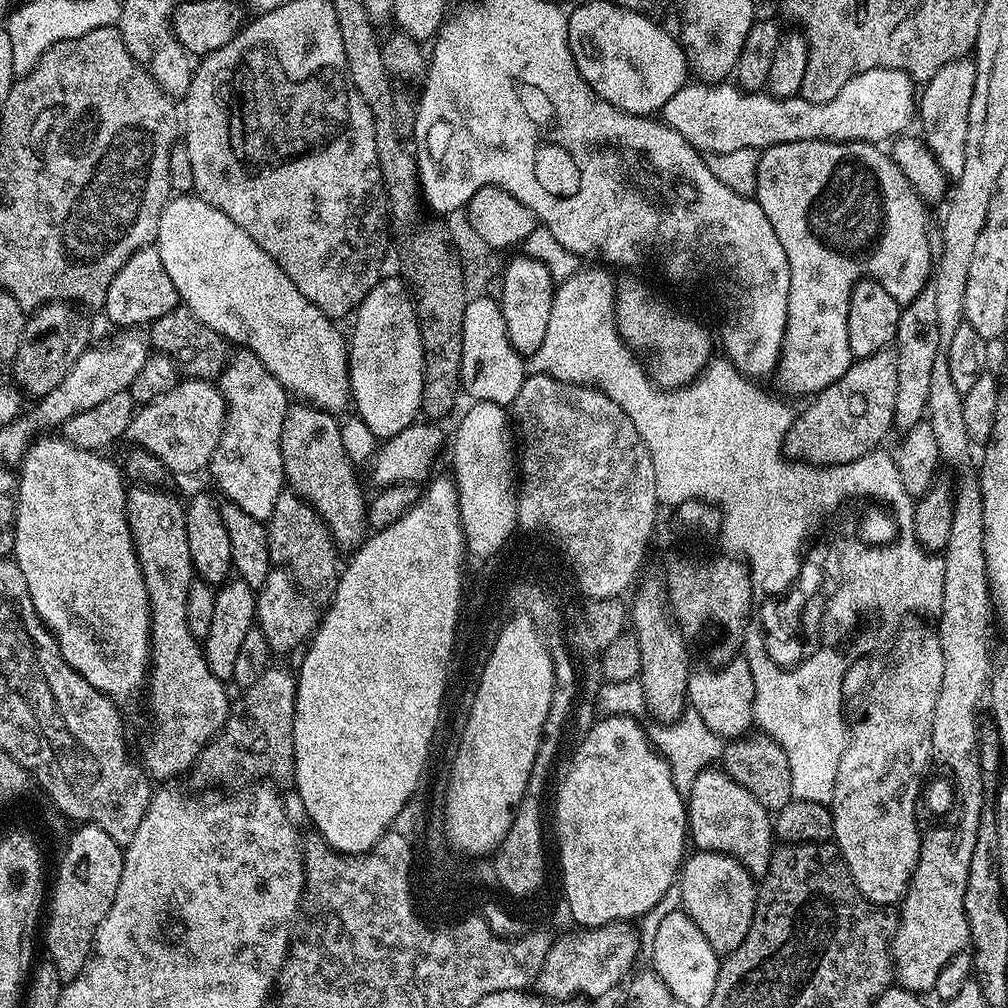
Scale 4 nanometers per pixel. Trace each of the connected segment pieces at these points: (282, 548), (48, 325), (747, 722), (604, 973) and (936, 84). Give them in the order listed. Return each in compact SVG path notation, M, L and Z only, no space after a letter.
M291 490L278 494L278 502L274 502L272 516L267 520L268 549L273 565L287 568L293 580L313 601L331 601L334 585L338 579L336 555L338 549L332 536L328 533L328 525L320 517L308 501L302 499Z
M56 301L44 304L29 315L21 345L18 346L18 354L12 361L13 381L23 393L39 398L54 390L66 378L74 362L89 347L88 326L78 311L80 310L71 303Z
M733 658L723 665L721 672L696 672L688 677L688 695L690 708L702 716L702 721L716 736L735 738L745 735L753 727L752 703L754 678L750 674L748 661Z
M629 921L572 931L576 932L570 932L557 941L555 939L549 945L534 981L535 991L539 995L553 1000L568 1000L579 996L598 998L627 979L637 954L640 954L639 937Z
M975 59L951 60L938 70L938 74L934 74L934 78L926 81L918 96L918 124L920 120L922 139L934 154L938 166L942 166L944 175L952 182L962 174L962 165L966 162L966 130L970 98L974 98L975 77Z

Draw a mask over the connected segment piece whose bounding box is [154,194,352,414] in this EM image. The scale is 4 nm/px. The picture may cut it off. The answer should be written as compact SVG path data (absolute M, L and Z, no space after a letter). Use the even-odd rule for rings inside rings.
M180 194L169 199L162 210L154 246L170 274L170 282L178 290L183 307L190 309L210 330L236 346L253 352L278 378L284 391L301 401L315 404L333 414L344 414L352 404L352 387L348 381L349 345L340 337L333 321L318 306L314 306L300 293L298 286L286 278L282 266L266 254L252 238L222 210L210 206L195 194Z

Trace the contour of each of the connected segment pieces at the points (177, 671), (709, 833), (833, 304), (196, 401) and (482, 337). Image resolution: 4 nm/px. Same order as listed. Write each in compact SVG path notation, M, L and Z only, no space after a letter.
M132 486L126 492L126 518L130 526L132 541L136 547L136 557L146 582L146 594L150 602L152 615L152 659L146 681L148 708L152 711L152 724L156 729L148 736L144 744L142 767L149 777L156 782L172 782L175 776L189 771L200 757L200 751L211 742L226 722L230 707L230 696L225 681L219 680L206 666L204 649L201 641L190 634L186 626L186 590L194 579L192 555L186 542L185 505L179 504L170 493L160 486Z
M706 767L686 796L689 837L699 851L726 853L753 877L762 878L776 848L771 813L745 787L739 786L722 768Z
M803 140L802 142L786 142L775 144L759 153L757 168L757 184L754 199L760 203L766 218L770 218L770 226L774 226L774 234L778 234L778 242L786 250L786 258L790 262L790 298L788 299L788 321L784 331L784 341L780 351L778 377L780 384L792 396L811 398L826 386L838 382L842 374L854 363L850 350L850 334L846 334L846 318L852 288L860 280L876 280L882 287L901 302L912 300L918 293L925 291L930 284L930 275L934 268L934 244L928 241L928 212L925 201L914 190L914 186L902 174L902 170L893 162L883 147L867 144L861 140Z
M184 378L170 390L170 394L162 394L154 402L145 404L135 409L132 421L128 427L127 439L135 447L144 448L167 466L169 473L180 476L188 476L191 472L200 472L209 467L212 462L212 455L220 441L220 435L224 429L224 419L228 404L220 393L219 387L211 380L199 378Z
M491 295L469 299L462 322L462 370L460 383L473 401L511 406L522 390L526 375L526 360L510 346L506 334L506 318L502 318L499 299Z

